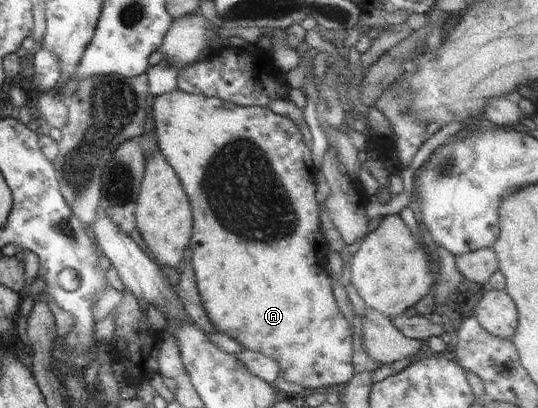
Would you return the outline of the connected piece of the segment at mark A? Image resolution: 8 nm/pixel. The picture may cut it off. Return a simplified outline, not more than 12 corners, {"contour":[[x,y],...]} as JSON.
{"contour":[[179,88],[156,146],[216,330],[347,384],[298,126]]}

